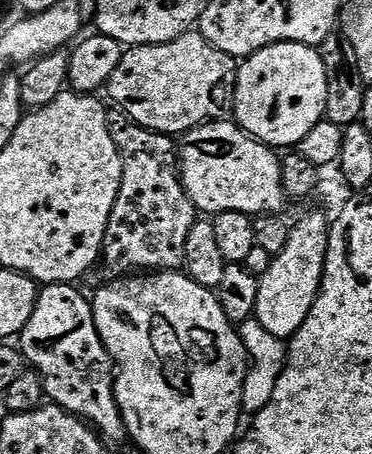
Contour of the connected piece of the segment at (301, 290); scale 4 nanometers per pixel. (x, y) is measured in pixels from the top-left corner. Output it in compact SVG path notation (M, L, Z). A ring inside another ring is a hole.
M310 211L299 223L290 228L288 245L279 255L273 256L268 265L268 273L264 273L258 281L260 297L256 297L254 310L258 323L268 329L277 339L289 341L304 325L312 305L322 288L324 277L324 261L328 253L328 237L331 220L326 219L322 211Z

